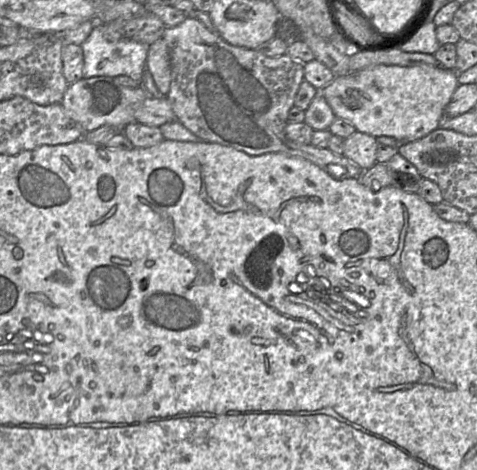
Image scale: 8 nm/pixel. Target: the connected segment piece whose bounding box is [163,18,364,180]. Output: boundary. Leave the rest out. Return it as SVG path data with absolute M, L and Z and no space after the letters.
M187 18L175 27L166 27L163 38L169 49L171 63L170 90L165 97L176 120L201 140L230 146L249 155L277 152L302 157L339 180L357 178L362 174L364 170L344 155L338 155L328 148L292 142L285 137L289 110L294 106L296 93L304 80L302 63L287 53L279 57L267 57L256 49L230 45L196 18Z

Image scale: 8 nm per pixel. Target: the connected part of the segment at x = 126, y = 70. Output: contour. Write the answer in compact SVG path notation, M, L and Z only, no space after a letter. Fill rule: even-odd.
M96 25L81 44L84 55L83 78L124 75L141 81L149 45L129 39L109 42L102 34L103 25Z

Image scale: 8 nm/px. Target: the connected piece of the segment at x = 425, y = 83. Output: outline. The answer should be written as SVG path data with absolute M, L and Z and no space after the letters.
M376 65L345 76L336 76L334 80L319 90L331 106L336 117L352 124L357 131L372 136L390 136L399 142L399 146L419 140L438 129L445 107L458 87L458 72L444 67L430 65L398 66Z

